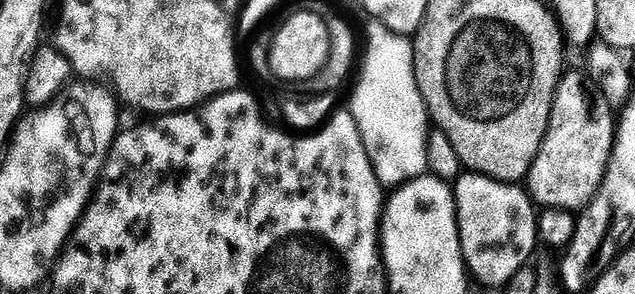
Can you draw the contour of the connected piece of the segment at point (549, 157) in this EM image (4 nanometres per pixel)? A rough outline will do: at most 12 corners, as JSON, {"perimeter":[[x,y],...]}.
{"perimeter":[[569,70],[528,171],[541,208],[584,209],[603,185],[618,119]]}

